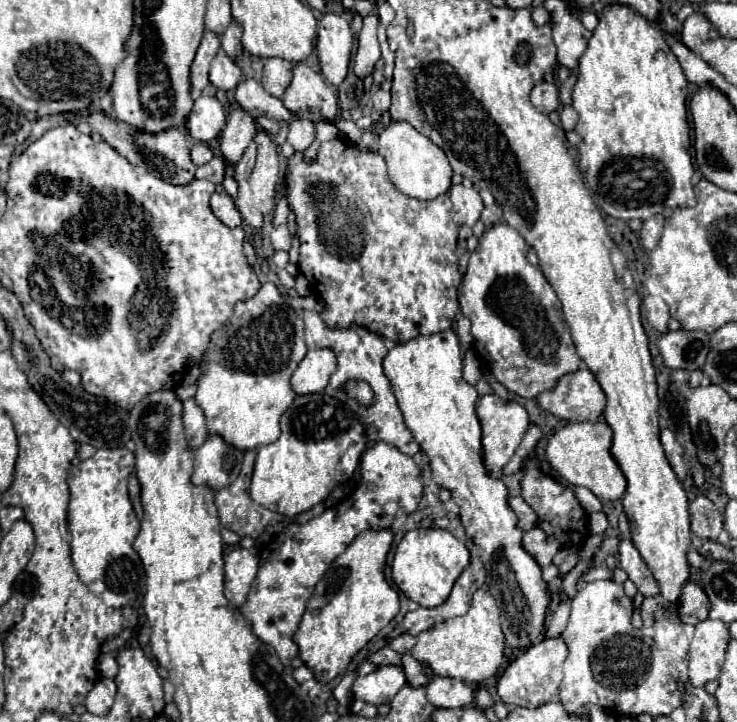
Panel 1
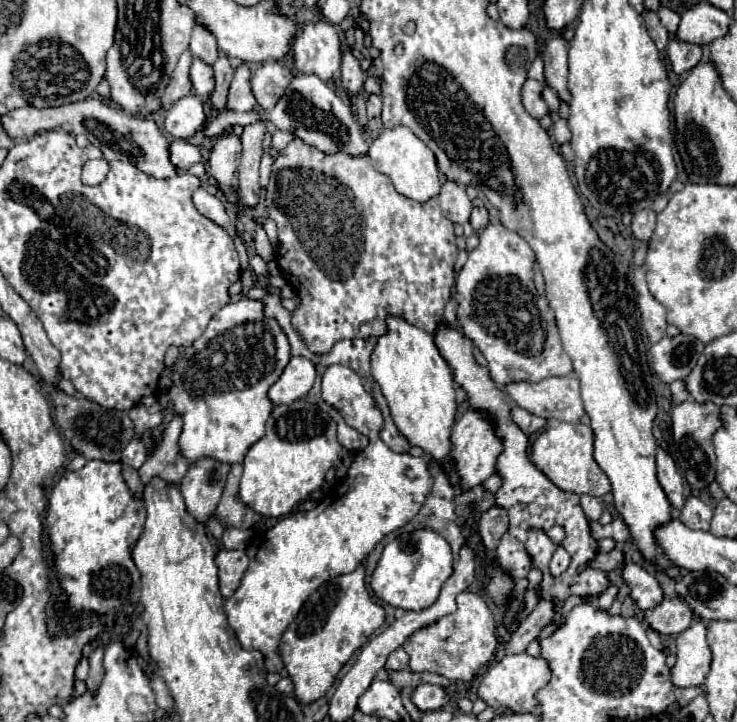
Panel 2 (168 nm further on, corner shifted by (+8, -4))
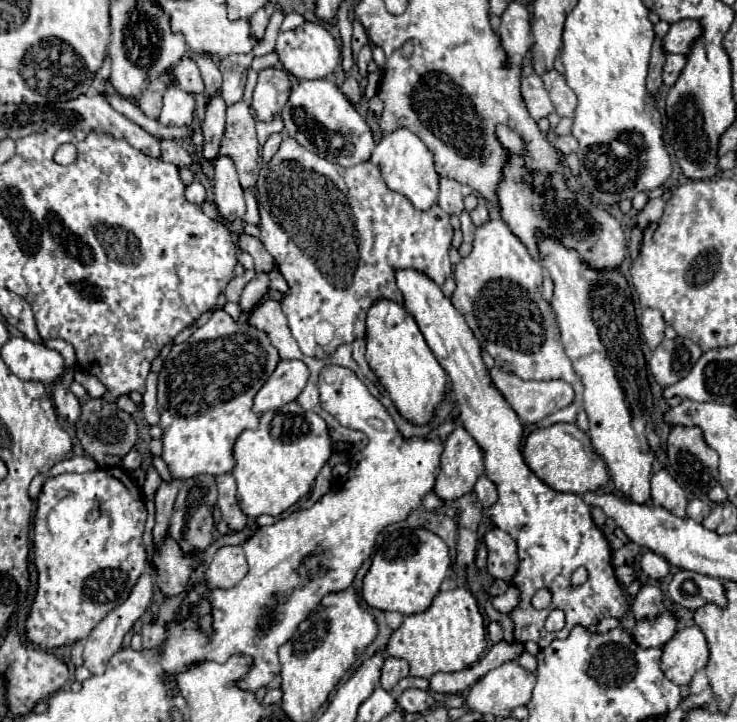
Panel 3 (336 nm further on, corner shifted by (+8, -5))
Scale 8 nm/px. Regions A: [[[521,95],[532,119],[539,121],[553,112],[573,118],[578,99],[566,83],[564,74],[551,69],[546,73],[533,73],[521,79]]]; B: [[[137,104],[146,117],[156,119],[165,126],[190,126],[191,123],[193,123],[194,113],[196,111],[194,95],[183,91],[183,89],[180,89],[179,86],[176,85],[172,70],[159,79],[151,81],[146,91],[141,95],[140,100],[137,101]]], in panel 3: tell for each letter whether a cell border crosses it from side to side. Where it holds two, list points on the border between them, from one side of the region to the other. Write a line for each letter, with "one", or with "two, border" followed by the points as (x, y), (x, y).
A: two, border (540, 76), (547, 94), (555, 111)
B: two, border (175, 85), (173, 84), (163, 94), (158, 120)

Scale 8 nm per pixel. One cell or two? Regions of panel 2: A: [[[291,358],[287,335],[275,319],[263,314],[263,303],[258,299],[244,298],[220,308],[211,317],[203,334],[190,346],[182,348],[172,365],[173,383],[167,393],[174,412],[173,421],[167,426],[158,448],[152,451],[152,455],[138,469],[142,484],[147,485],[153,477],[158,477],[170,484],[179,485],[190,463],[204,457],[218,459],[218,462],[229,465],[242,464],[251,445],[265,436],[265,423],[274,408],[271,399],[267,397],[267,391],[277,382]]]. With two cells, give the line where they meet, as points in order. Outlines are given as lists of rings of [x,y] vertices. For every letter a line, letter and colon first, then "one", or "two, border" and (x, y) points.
A: two, border (174, 415), (178, 415), (181, 421), (181, 429), (177, 438), (179, 452), (189, 463)

